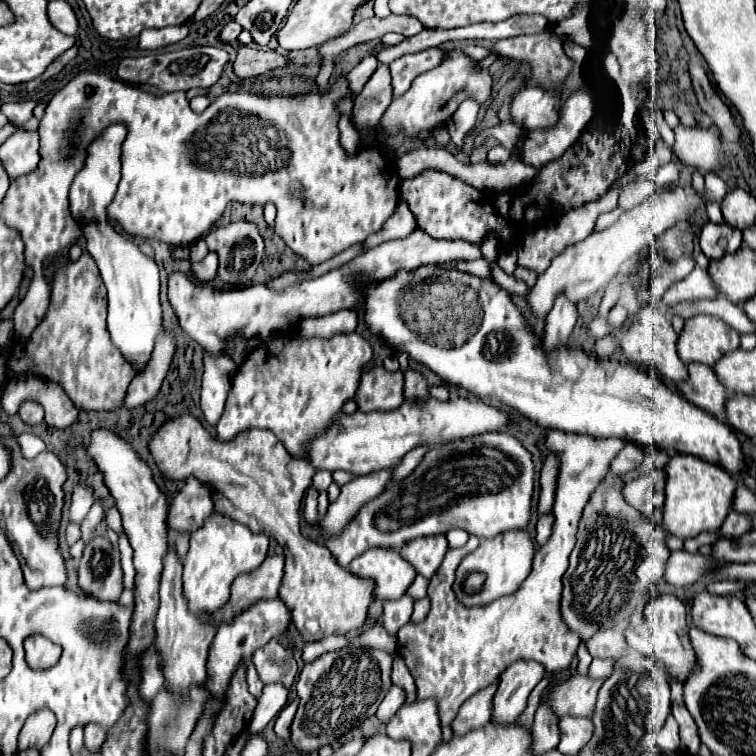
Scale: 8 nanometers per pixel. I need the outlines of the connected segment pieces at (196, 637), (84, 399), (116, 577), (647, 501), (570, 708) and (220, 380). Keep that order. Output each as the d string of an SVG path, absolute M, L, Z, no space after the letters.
M169 538L171 546L167 548L167 558L163 560L163 574L161 574L161 590L159 590L159 610L155 618L155 630L157 630L157 642L155 648L161 652L163 658L163 674L165 682L175 692L185 692L189 684L203 682L207 674L207 654L209 646L215 638L215 628L201 624L189 610L187 600L183 598L183 582L181 572L183 564L175 550L173 538Z
M83 252L77 262L67 262L55 272L47 314L29 340L12 346L7 360L7 380L15 374L47 378L63 386L75 406L85 412L123 408L127 386L137 376L137 368L111 342L105 320L107 291L99 270L89 268L89 252Z
M95 536L83 552L81 564L79 564L79 586L91 596L97 596L99 600L117 602L123 592L123 570L119 566L119 550L113 548L113 544L105 536Z
M651 470L649 474L639 474L623 488L623 496L631 506L641 510L645 516L651 516L653 508L663 506L665 502L665 478L665 470Z
M575 674L553 690L549 704L559 716L569 714L569 716L591 718L591 714L595 712L597 690L599 686L603 686L603 682L605 682L603 678L595 680L589 676Z
M205 354L205 372L203 372L203 390L201 390L201 410L211 428L217 426L227 394L231 390L231 374L235 364L227 358L211 358Z

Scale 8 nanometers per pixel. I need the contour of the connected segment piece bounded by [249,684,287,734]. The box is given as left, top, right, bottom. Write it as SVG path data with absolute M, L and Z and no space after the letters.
M267 684L263 686L263 694L257 698L255 714L249 722L249 732L259 734L267 722L271 722L287 704L287 688L283 684Z

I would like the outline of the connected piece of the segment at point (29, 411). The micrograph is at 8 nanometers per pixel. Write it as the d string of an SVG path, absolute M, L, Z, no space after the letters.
M23 402L23 406L19 408L19 418L25 424L39 424L43 420L43 408L39 406L39 402Z

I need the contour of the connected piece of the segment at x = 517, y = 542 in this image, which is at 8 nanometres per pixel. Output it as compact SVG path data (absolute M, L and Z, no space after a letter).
M509 530L495 538L481 540L479 548L463 558L457 568L457 578L453 584L453 592L459 602L465 606L485 606L493 600L513 594L519 590L521 582L531 572L531 562L535 556L535 542L531 540L527 530Z

